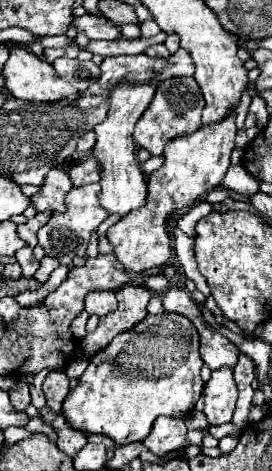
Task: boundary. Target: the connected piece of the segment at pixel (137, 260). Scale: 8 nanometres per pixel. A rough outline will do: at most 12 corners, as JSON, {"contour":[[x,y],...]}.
{"contour":[[236,111],[164,147],[148,199],[108,229],[134,273],[172,255],[166,221],[230,167]]}

